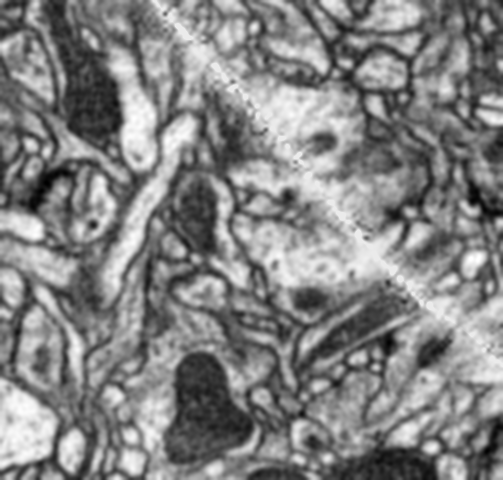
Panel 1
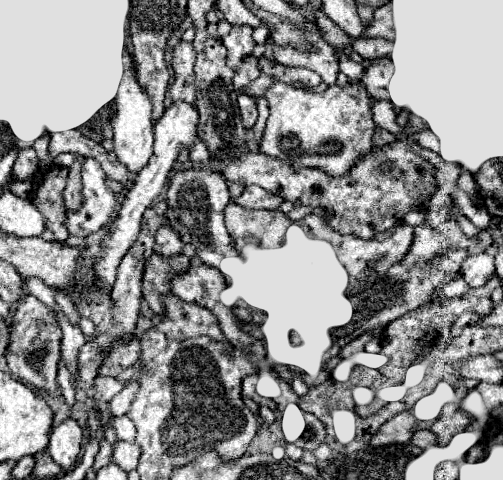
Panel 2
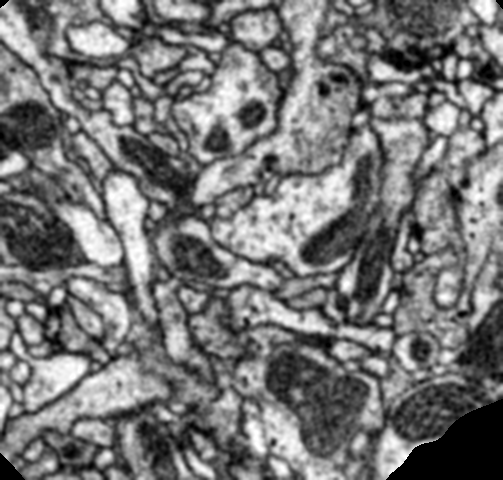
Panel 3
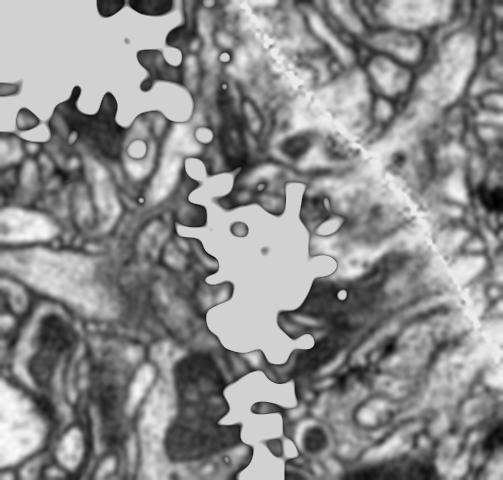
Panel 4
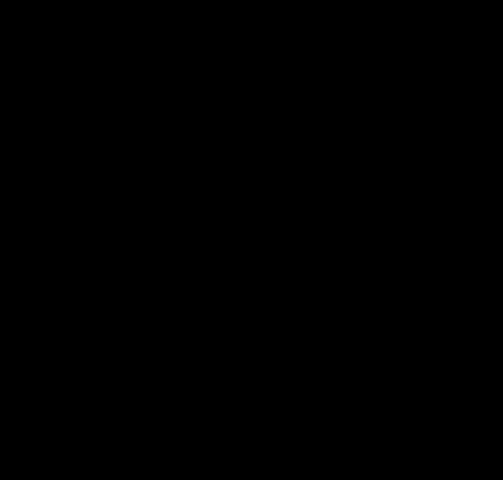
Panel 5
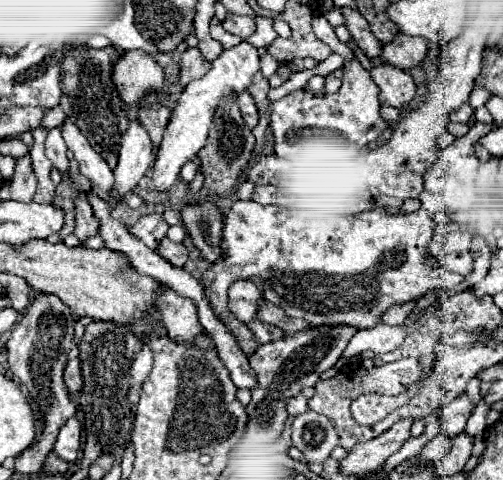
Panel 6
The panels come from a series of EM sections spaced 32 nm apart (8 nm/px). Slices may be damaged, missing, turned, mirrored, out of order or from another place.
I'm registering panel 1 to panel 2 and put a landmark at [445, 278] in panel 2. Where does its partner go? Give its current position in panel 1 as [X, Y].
[437, 272]

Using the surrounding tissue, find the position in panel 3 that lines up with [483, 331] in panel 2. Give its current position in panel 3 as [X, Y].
[487, 160]

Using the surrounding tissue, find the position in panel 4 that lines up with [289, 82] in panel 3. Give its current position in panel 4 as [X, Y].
[374, 139]

